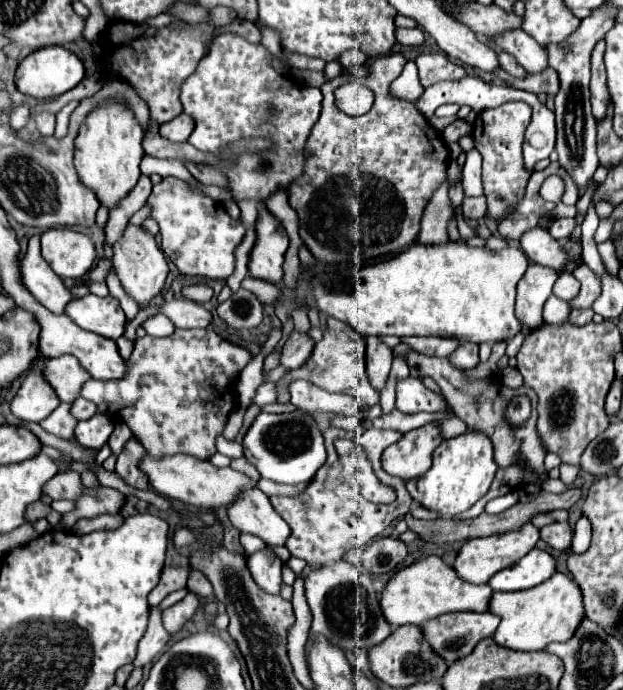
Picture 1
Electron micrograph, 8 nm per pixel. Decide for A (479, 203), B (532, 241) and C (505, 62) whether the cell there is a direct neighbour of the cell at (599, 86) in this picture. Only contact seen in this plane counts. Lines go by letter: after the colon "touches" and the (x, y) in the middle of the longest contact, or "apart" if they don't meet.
A: apart
B: apart
C: apart

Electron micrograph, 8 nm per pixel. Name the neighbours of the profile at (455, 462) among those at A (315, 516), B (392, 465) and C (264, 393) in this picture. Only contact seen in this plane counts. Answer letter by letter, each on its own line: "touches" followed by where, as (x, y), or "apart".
A: touches (408, 492)
B: touches (430, 465)
C: apart

